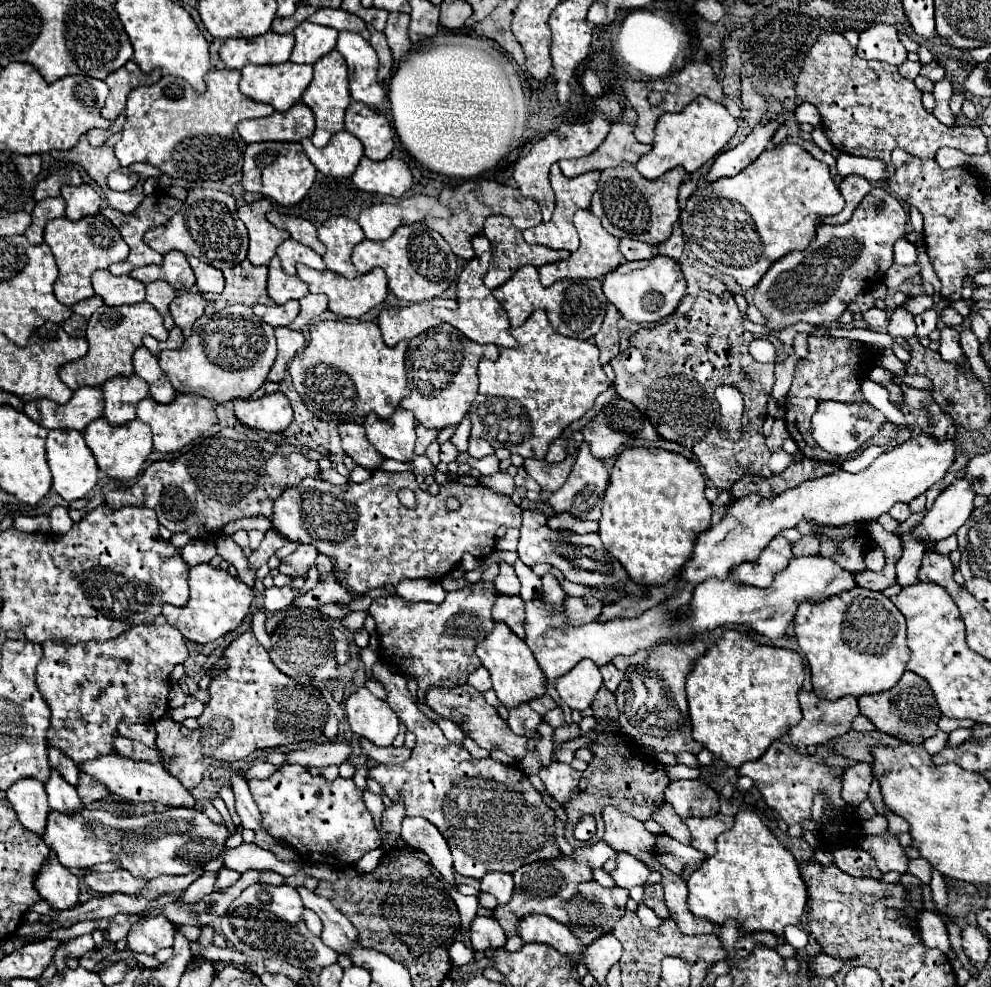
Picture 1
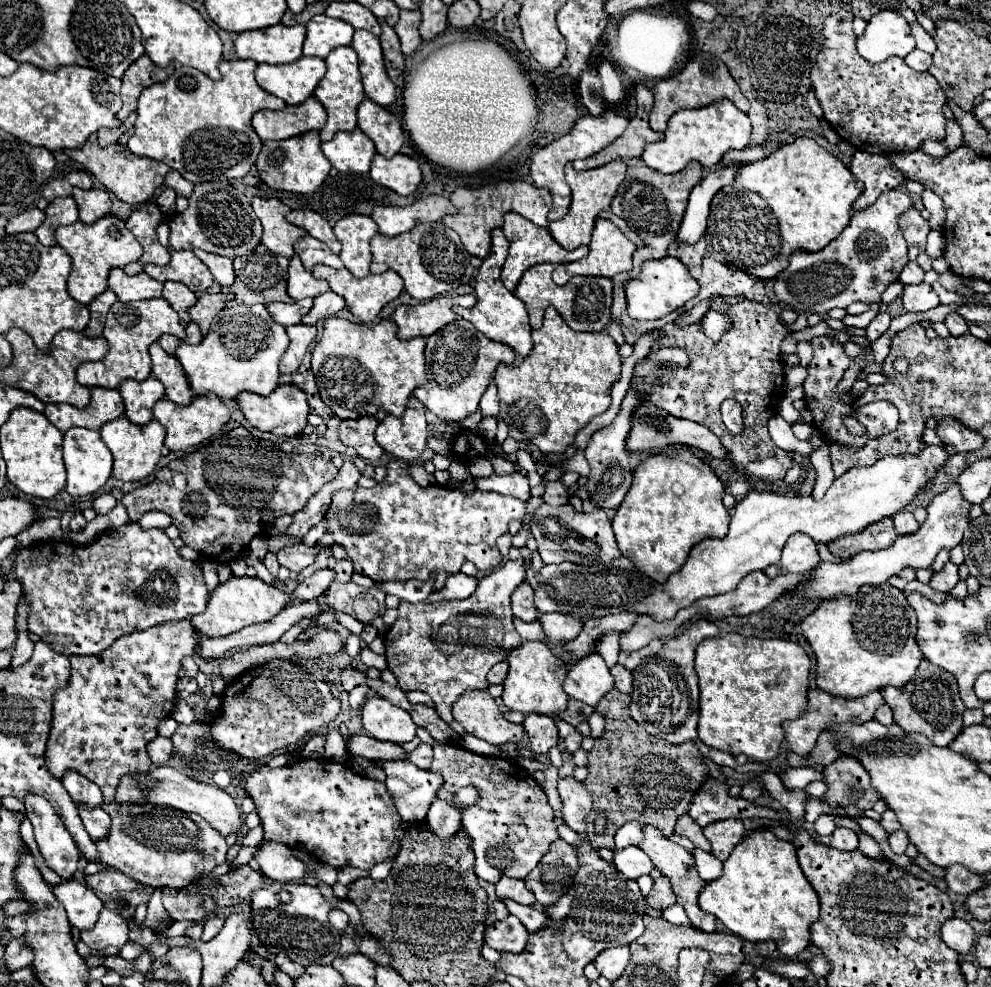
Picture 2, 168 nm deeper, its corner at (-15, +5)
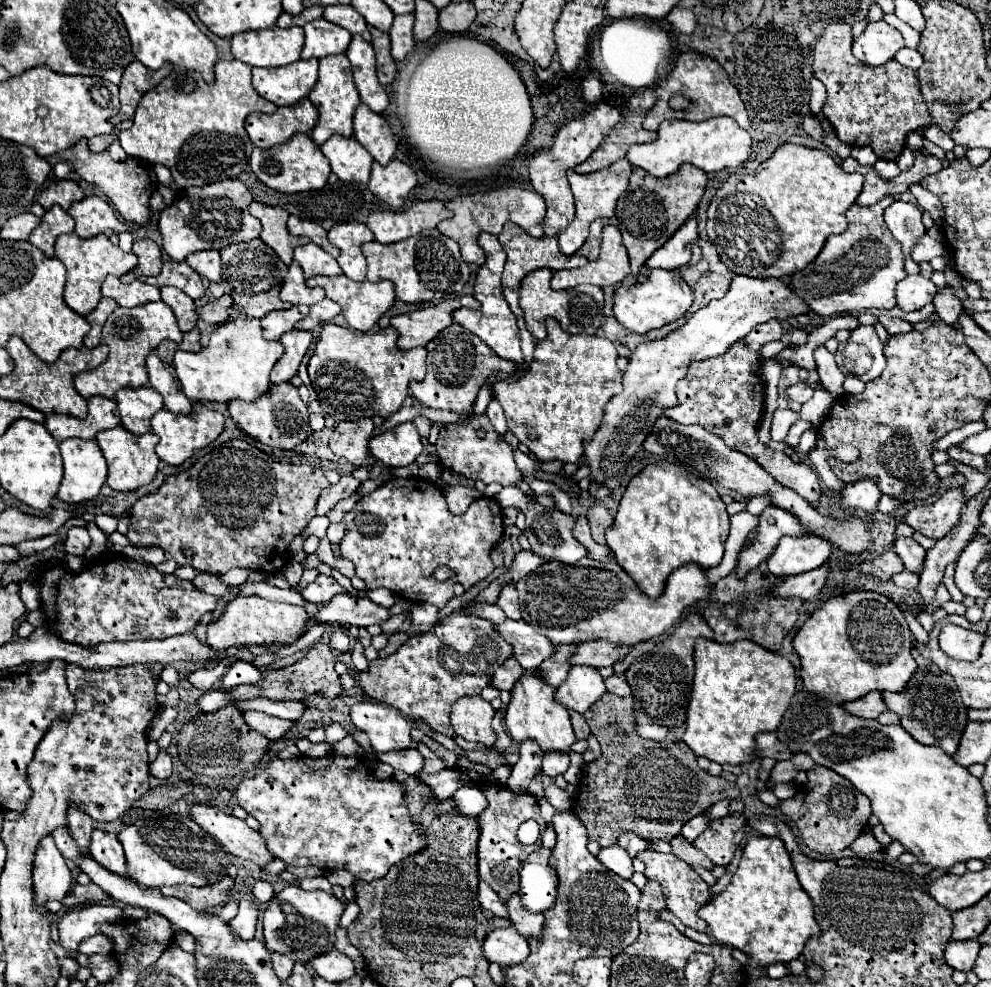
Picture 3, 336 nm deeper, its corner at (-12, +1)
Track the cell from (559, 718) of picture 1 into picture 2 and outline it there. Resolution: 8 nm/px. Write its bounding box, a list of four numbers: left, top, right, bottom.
[557,720,583,752]

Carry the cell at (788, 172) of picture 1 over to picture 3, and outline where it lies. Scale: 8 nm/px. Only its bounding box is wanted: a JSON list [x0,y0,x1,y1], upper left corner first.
[708,144,862,278]

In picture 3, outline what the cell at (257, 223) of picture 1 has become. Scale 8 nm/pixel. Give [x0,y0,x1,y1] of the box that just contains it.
[250,202,308,266]

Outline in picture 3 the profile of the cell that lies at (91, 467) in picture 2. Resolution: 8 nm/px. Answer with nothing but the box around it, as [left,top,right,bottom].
[56,440,106,504]

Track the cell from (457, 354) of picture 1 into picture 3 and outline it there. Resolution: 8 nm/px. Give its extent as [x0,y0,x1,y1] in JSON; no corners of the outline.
[410,324,516,412]

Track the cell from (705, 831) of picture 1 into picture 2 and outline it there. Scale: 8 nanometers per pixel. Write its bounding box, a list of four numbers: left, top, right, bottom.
[703,818,745,862]

